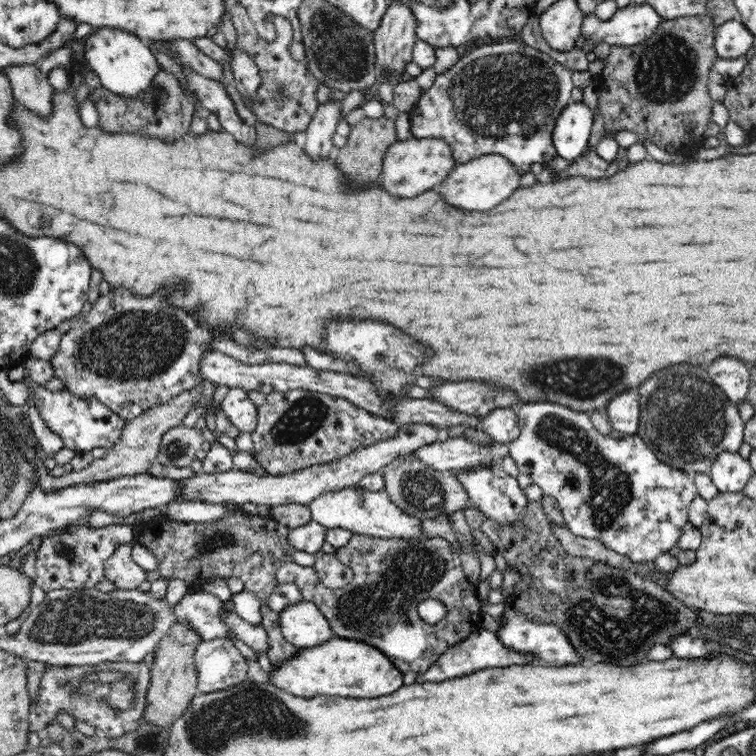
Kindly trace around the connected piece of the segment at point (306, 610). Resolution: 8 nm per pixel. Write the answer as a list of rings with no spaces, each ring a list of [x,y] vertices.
[[[307,600],[279,611],[279,625],[284,638],[300,649],[315,647],[335,636],[319,608]]]

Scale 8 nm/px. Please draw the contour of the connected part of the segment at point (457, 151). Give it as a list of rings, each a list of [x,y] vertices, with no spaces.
[[[519,39],[503,40],[503,41],[487,41],[485,45],[482,45],[469,54],[462,55],[459,60],[445,72],[436,75],[433,85],[427,89],[419,90],[418,102],[414,105],[414,108],[409,112],[411,131],[416,139],[444,139],[450,147],[452,147],[452,156],[457,164],[464,164],[470,162],[470,160],[478,158],[482,155],[499,154],[512,161],[512,164],[518,167],[520,176],[530,172],[531,164],[542,164],[545,166],[557,155],[556,149],[553,146],[552,133],[560,113],[563,108],[568,106],[572,101],[570,94],[572,94],[572,88],[574,88],[572,80],[572,71],[562,66],[557,60],[554,60],[549,54],[540,52],[536,48],[526,45]]]

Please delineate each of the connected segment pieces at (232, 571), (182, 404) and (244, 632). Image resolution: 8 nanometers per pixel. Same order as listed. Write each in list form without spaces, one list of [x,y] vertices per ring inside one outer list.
[[[231,502],[224,503],[224,506],[228,507],[226,516],[220,520],[210,520],[210,522],[180,523],[179,520],[165,517],[144,521],[141,529],[138,527],[138,532],[135,532],[135,538],[140,545],[145,546],[157,556],[158,568],[162,571],[162,577],[181,578],[189,585],[200,578],[211,580],[218,577],[226,580],[236,576],[242,580],[246,590],[264,602],[272,594],[274,587],[278,585],[277,572],[280,565],[293,561],[292,555],[296,548],[288,540],[291,529],[276,522],[270,514],[250,515],[245,513],[240,505],[231,504]]]
[[[196,385],[192,390],[181,392],[165,405],[149,408],[148,411],[143,412],[140,416],[127,420],[124,428],[122,428],[120,440],[108,448],[106,456],[101,459],[94,459],[87,467],[79,471],[51,473],[39,455],[36,454],[33,463],[38,476],[39,488],[45,492],[58,492],[58,490],[64,490],[68,486],[78,486],[77,484],[106,482],[146,473],[150,466],[157,462],[162,434],[166,430],[170,430],[170,428],[182,425],[184,416],[188,412],[192,412],[195,409],[194,406],[200,400],[202,400],[202,385]]]
[[[225,610],[221,614],[221,618],[229,626],[231,632],[237,638],[245,642],[256,652],[267,652],[268,650],[268,635],[262,625],[252,625],[250,622],[240,618],[236,611]]]

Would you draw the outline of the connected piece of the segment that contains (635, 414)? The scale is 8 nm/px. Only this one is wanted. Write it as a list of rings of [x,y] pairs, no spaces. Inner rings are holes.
[[[676,364],[664,370],[658,370],[652,378],[640,384],[640,394],[636,388],[613,396],[606,406],[611,427],[624,435],[637,434],[646,446],[654,452],[664,464],[676,470],[692,470],[707,473],[711,464],[721,452],[739,452],[743,443],[744,421],[739,415],[739,405],[726,397],[724,391],[702,368],[690,364]]]

